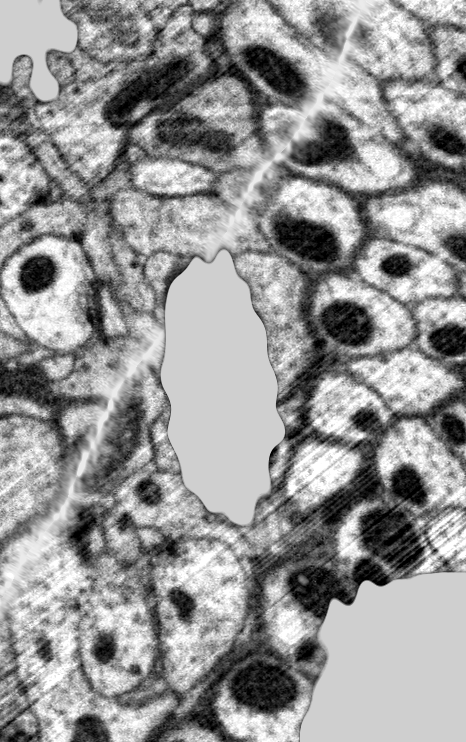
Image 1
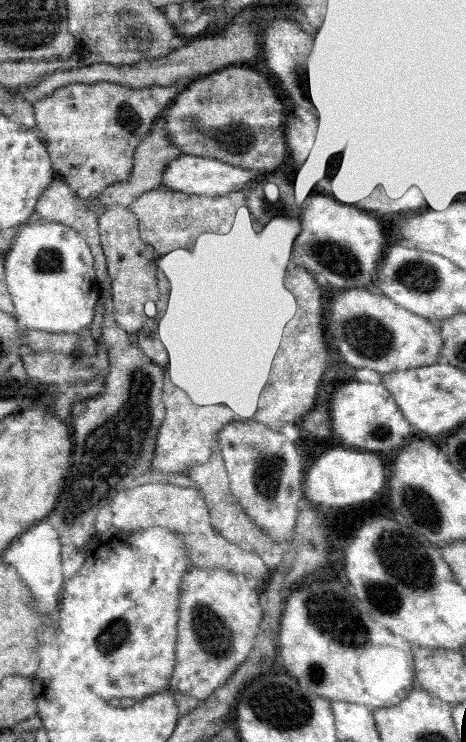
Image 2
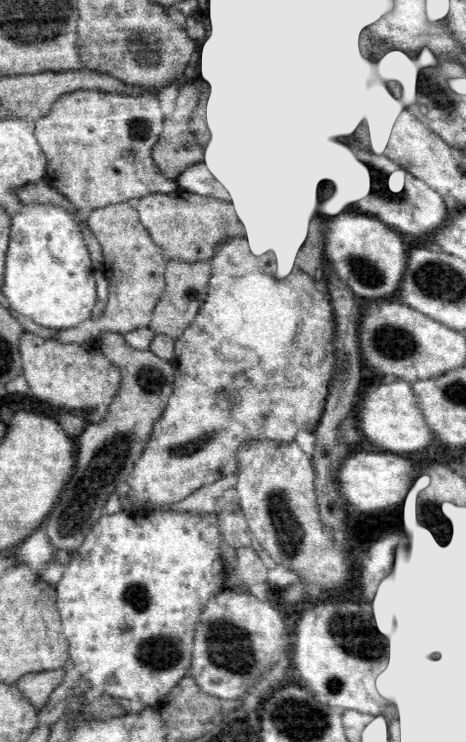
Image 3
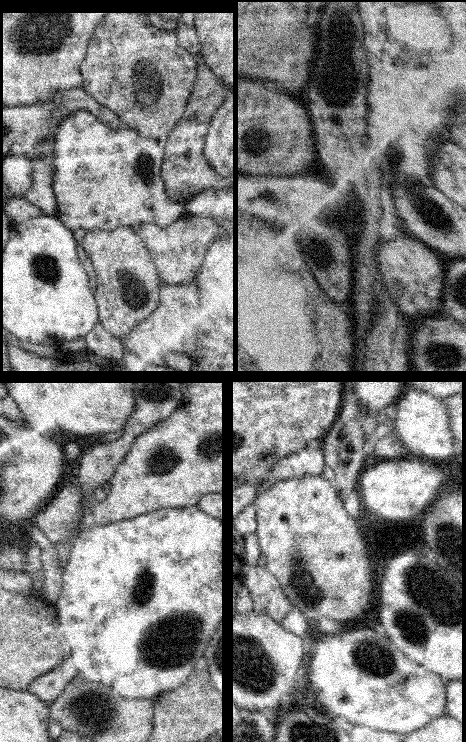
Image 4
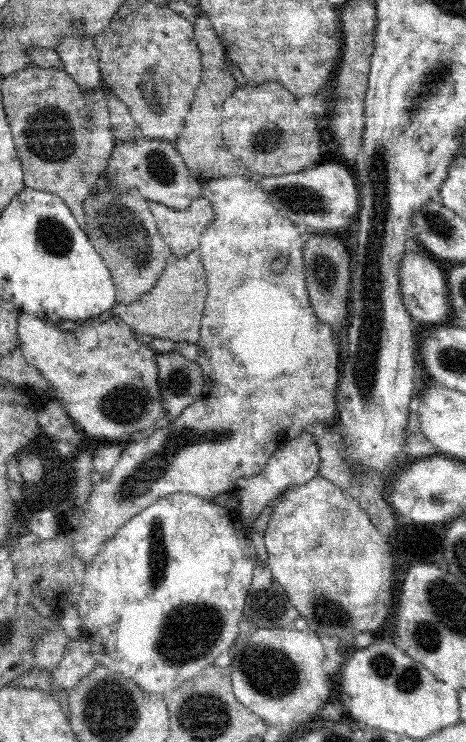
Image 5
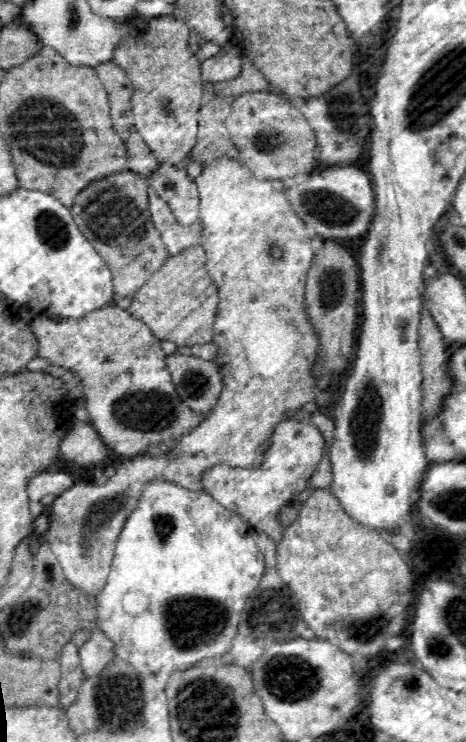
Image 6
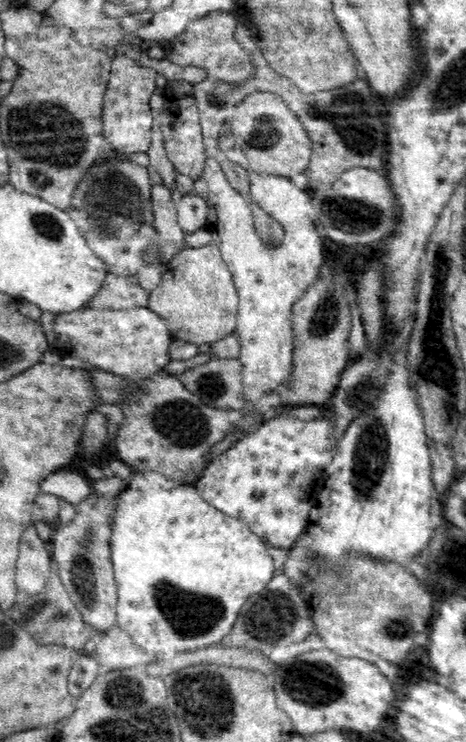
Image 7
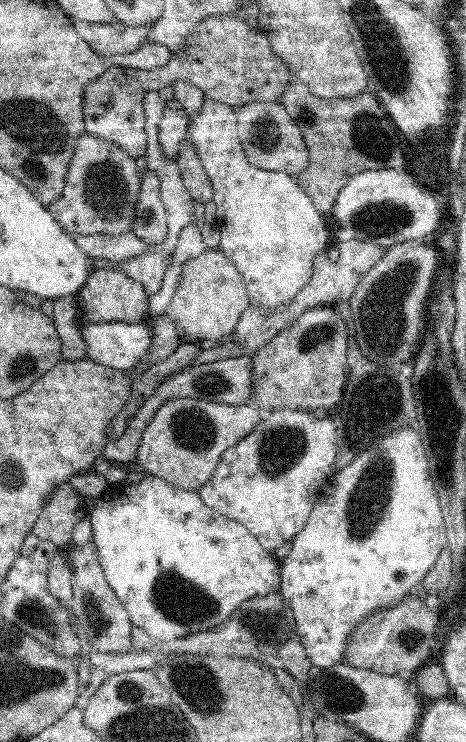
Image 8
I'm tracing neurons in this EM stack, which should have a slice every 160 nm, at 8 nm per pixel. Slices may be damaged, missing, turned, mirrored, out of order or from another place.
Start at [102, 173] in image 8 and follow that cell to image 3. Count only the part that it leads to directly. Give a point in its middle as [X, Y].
[136, 268]

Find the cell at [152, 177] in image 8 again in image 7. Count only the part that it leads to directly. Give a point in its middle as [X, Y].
[164, 212]

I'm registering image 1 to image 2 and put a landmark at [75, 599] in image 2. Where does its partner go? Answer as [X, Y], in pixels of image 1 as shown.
[78, 593]

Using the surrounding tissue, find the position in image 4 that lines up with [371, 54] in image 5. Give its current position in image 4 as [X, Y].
[370, 63]

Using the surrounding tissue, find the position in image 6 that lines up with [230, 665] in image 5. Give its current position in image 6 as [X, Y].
[230, 665]

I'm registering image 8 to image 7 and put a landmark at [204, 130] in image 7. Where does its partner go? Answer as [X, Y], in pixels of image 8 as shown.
[201, 133]

